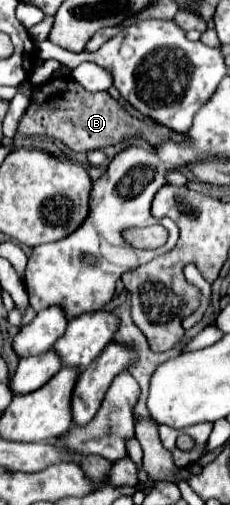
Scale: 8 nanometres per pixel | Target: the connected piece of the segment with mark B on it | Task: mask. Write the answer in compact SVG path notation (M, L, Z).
M57 77L33 89L31 103L27 111L23 113L23 117L19 119L17 133L27 135L27 137L29 135L55 137L55 139L61 139L73 151L103 149L103 147L109 147L121 141L123 137L133 137L133 135L145 137L145 141L149 141L151 145L159 145L167 139L179 141L179 133L169 131L167 127L159 127L155 123L151 127L151 121L139 121L131 117L125 111L125 107L121 107L107 91L89 93L71 77L69 79Z

